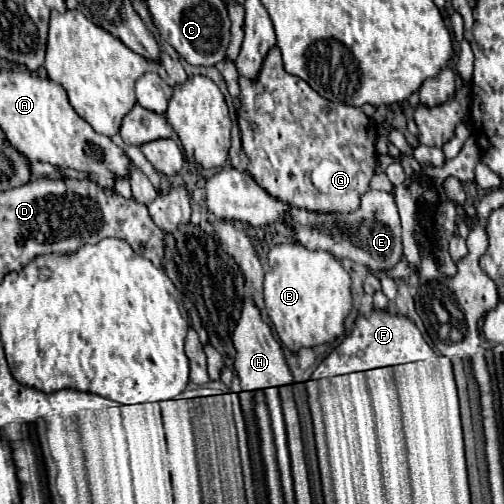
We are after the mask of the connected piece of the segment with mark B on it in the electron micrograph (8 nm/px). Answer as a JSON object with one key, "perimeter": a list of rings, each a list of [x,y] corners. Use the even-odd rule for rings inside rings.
{"perimeter":[[[300,243],[276,245],[274,249],[270,249],[268,261],[270,271],[266,273],[264,281],[264,299],[268,315],[276,325],[282,343],[296,353],[300,347],[314,347],[340,337],[344,333],[344,319],[352,309],[352,281],[348,271],[340,265],[340,261],[334,259],[328,251],[310,251]]]}

